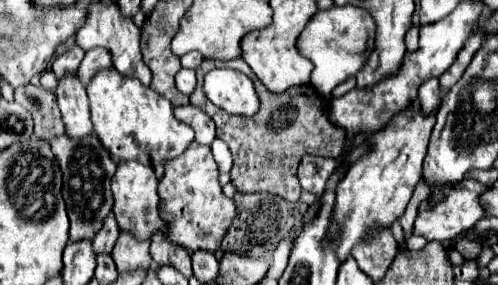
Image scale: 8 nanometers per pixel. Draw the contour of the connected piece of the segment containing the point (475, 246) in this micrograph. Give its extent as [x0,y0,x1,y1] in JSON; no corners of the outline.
[454,237,482,259]

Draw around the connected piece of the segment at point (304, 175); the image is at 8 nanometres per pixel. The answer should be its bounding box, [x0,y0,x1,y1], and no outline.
[298,155,336,197]

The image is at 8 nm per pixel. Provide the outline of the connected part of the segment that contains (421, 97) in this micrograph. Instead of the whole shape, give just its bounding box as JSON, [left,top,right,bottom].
[418,78,442,115]

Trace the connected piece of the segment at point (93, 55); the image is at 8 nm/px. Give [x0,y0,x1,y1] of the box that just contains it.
[78,49,112,85]

